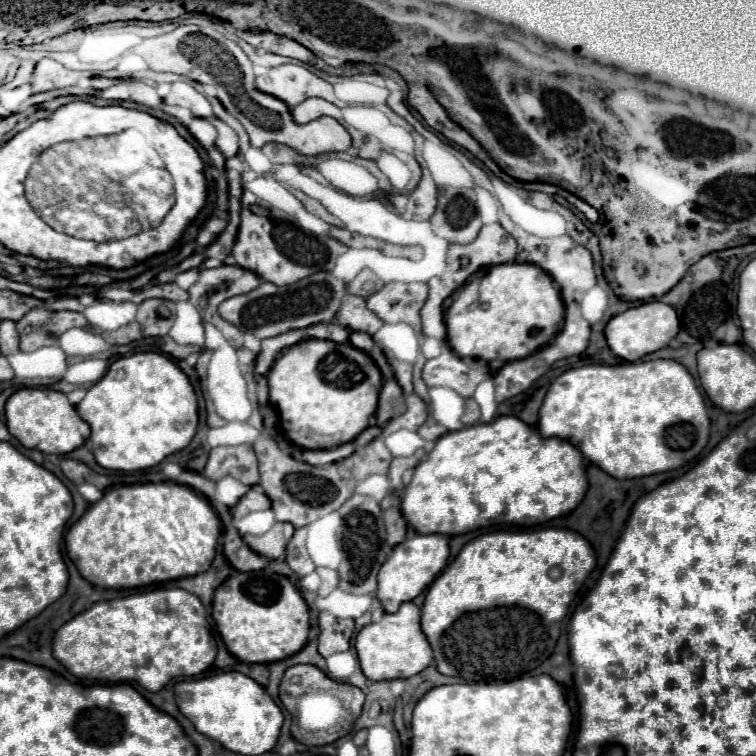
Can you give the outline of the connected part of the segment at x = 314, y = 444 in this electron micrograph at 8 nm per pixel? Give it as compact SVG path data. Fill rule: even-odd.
M306 339L282 351L268 371L270 405L278 413L280 433L300 449L332 449L354 441L368 425L376 411L378 393L382 387L382 373L376 363L352 343L334 343L322 339Z

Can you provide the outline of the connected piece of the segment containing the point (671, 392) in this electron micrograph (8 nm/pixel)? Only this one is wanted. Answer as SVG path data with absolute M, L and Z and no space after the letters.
M670 359L568 369L550 385L538 419L542 437L570 441L586 459L616 479L682 467L706 447L708 427L710 419L692 375Z

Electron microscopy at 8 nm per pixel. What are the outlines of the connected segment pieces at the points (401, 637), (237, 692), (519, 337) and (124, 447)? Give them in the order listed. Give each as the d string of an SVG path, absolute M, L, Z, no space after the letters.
M408 601L400 605L396 613L384 613L378 623L370 623L360 629L354 643L362 671L372 681L382 679L408 679L418 675L432 663L432 649L420 629L420 609Z
M228 671L202 679L180 681L176 683L174 691L178 709L192 721L192 725L228 751L240 755L262 755L272 751L276 745L284 715L272 697L254 679L238 671Z
M504 263L484 269L482 273L470 277L470 281L462 285L462 289L456 289L452 293L452 305L448 307L444 321L448 343L460 357L484 361L514 361L528 357L536 349L544 347L560 331L560 327L564 325L564 303L560 299L558 289L552 283L552 277L544 273L538 265Z
M136 353L116 359L106 375L88 389L76 409L92 429L90 441L98 465L112 471L142 471L158 465L164 457L184 449L192 441L198 425L198 403L188 377L160 353Z

